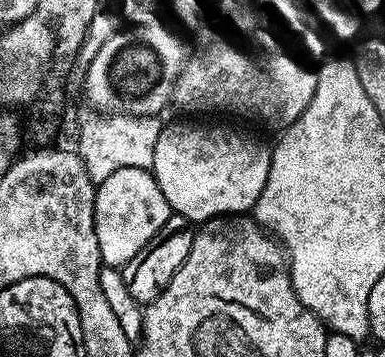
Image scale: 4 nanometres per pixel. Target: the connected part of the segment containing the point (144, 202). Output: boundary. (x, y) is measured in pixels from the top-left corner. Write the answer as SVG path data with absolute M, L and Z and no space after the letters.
M120 168L108 176L108 180L97 183L94 192L94 227L96 228L96 240L100 248L103 266L126 266L160 228L170 218L172 211L168 200L164 200L164 192L160 192L160 184L156 184L153 173L147 168Z

